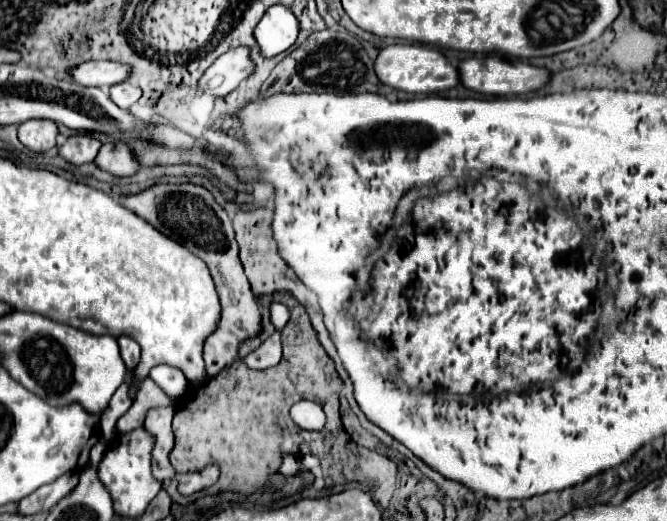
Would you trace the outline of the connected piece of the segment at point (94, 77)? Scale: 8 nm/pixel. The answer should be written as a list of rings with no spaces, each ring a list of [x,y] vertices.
[[[89,60],[69,68],[71,82],[81,86],[113,86],[131,76],[131,66],[111,60]]]

